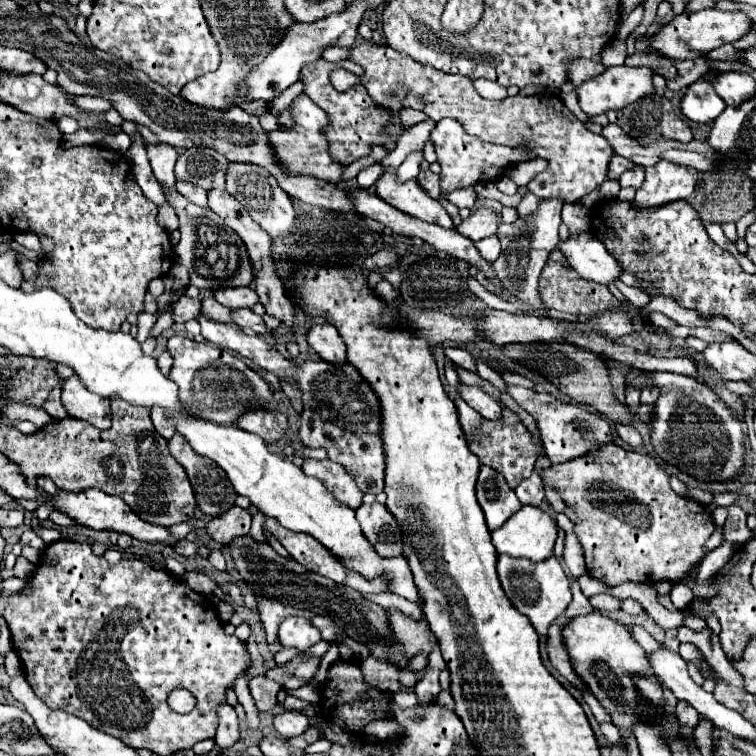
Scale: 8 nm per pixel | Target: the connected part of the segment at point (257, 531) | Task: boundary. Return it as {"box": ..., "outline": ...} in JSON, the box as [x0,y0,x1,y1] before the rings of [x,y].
{"box":[250,515,268,543],"outline":[[[256,515],[254,521],[252,521],[252,527],[250,527],[252,539],[260,539],[260,543],[268,543],[268,539],[266,539],[266,535],[264,535],[264,531],[262,531],[262,523],[264,523],[264,521],[266,521],[264,515]]]}

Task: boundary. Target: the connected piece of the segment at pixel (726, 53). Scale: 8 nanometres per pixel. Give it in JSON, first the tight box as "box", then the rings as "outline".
{"box":[708,45,738,61],"outline":[[[722,45],[714,51],[710,51],[708,57],[714,61],[728,61],[728,59],[738,59],[738,51],[732,45]]]}

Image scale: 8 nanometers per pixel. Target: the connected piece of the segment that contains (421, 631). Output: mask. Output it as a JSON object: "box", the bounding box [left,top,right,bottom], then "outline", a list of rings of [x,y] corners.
{"box":[388,609,438,659],"outline":[[[388,609],[388,621],[392,623],[392,633],[394,633],[396,641],[406,647],[408,659],[416,657],[418,653],[430,655],[430,651],[438,643],[438,639],[430,631],[426,619],[416,621],[398,609]]]}

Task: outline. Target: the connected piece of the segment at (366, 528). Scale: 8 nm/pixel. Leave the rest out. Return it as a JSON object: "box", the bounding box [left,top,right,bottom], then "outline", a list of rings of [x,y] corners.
{"box":[356,501,402,557],"outline":[[[376,501],[372,505],[360,505],[356,509],[356,519],[362,533],[382,557],[402,555],[402,533],[386,505]]]}

